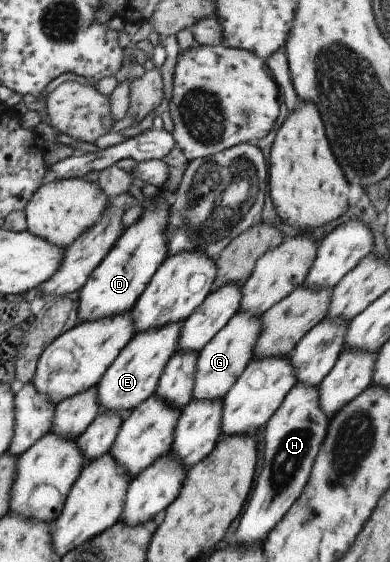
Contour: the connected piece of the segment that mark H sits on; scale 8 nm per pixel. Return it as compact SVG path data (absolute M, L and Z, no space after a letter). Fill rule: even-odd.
M295 383L287 391L277 410L265 423L263 466L239 518L235 530L237 544L253 546L255 542L263 542L265 534L281 520L287 508L301 494L310 475L314 456L323 442L328 421L318 403L317 386Z

